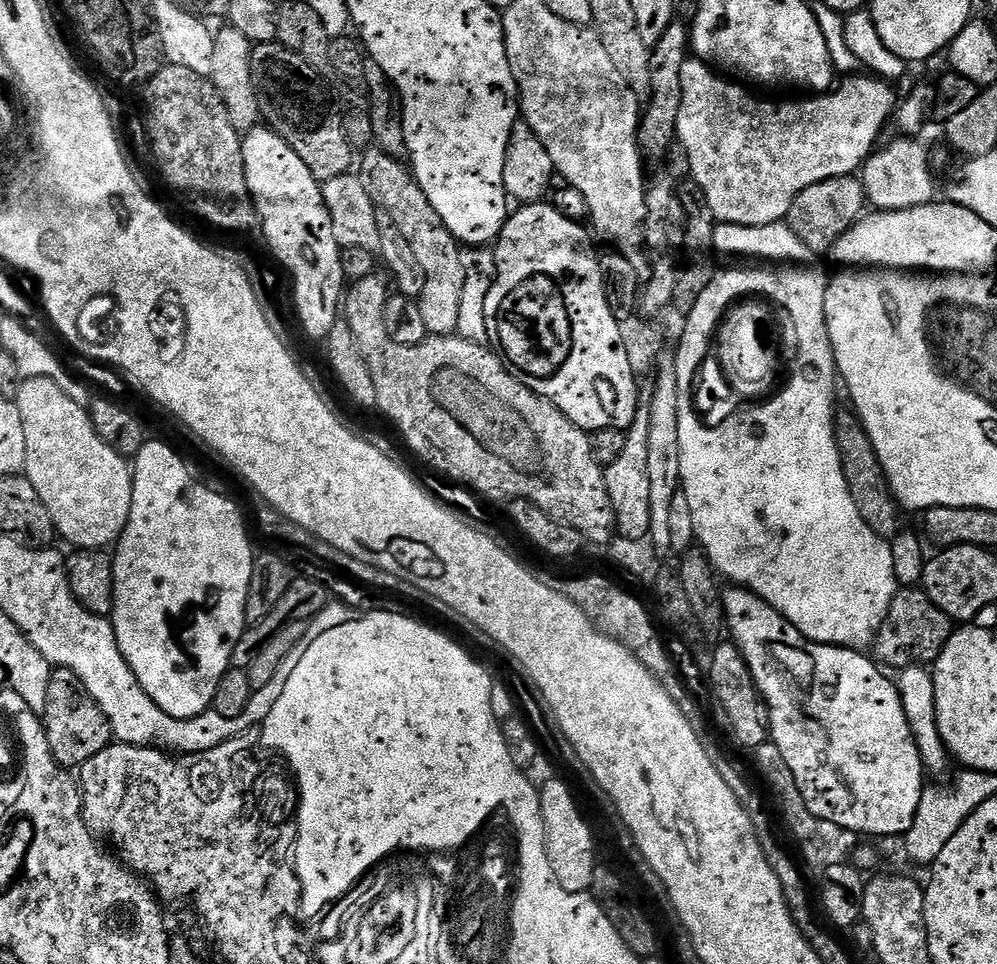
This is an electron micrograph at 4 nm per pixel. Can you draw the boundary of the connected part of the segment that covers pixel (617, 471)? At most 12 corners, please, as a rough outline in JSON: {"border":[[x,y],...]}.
{"border":[[637,403],[604,468],[619,535],[650,530],[650,410]]}

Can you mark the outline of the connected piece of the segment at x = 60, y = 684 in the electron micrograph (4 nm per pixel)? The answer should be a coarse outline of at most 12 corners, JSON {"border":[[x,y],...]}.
{"border":[[56,668],[42,713],[52,756],[79,769],[113,743],[82,678]]}

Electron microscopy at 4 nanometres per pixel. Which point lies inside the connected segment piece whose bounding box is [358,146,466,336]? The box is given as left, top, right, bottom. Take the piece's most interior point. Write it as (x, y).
(390, 185)

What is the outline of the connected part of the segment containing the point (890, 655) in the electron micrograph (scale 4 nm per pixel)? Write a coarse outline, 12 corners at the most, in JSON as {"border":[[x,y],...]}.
{"border":[[904,586],[876,631],[885,669],[932,666],[954,622]]}

